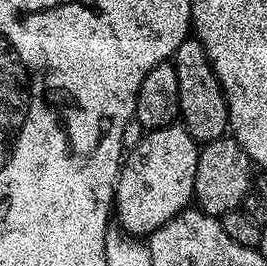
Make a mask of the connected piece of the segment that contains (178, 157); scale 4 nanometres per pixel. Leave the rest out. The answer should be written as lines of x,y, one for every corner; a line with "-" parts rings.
175,122
147,131
141,142
125,153
121,169
118,173
118,185
114,187
113,215
118,216
121,231
135,237
146,238
156,231
164,222
168,222
177,212
185,212
194,200
196,186
196,162
200,146
188,134
188,130
180,122

